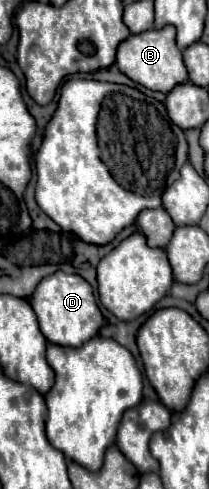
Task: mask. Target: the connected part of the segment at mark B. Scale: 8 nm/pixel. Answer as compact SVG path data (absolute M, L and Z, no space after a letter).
M165 25L163 29L143 31L139 35L131 35L125 41L121 41L115 63L121 69L121 73L125 73L129 79L141 83L151 91L169 93L175 85L187 81L187 69L183 65L181 51L175 43L175 27L171 25Z

